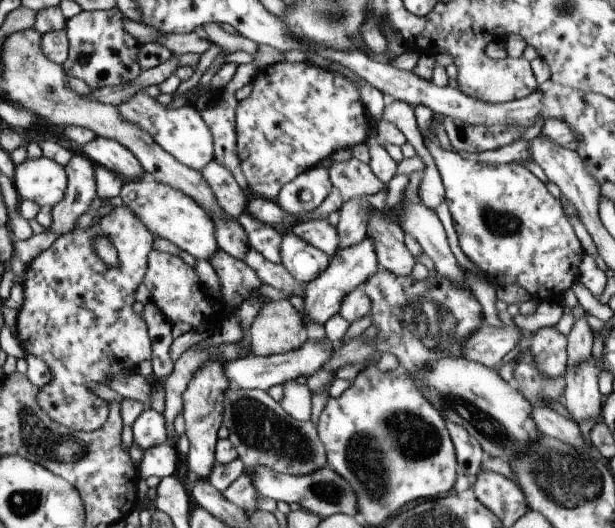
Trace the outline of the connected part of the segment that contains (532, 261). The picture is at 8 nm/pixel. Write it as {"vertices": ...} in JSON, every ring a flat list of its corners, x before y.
{"vertices":[[422,104,415,105,413,112,425,149,431,154,438,170,445,191,443,201,449,209,462,253,483,275,492,277,494,281,502,281,504,275,504,285,512,283,521,287,538,303,560,304,562,293,579,276,578,264,584,253,572,231,568,217,561,208,559,199,550,195,544,182,540,182,527,168,518,163,492,165,476,159,463,160,457,152,440,149,438,141,434,141,429,133,429,123,433,113]]}

